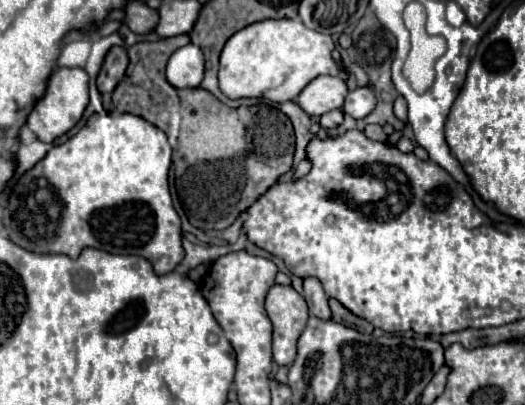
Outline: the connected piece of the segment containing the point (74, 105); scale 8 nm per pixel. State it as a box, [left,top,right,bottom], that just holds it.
[27,68,89,142]

